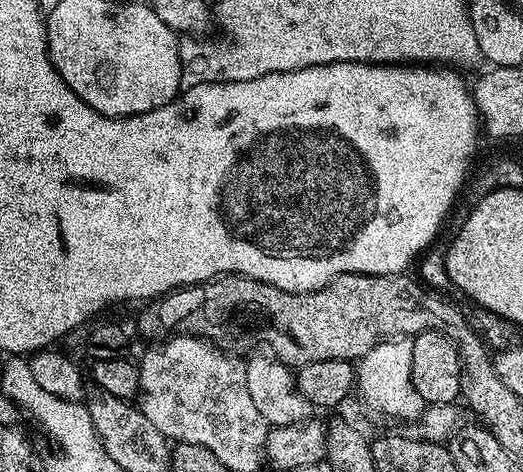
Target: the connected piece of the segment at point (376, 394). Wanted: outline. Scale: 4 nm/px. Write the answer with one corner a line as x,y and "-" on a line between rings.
392,336
378,342
357,366
357,390
363,393
363,402
375,414
388,414
407,422
424,413
425,403
421,392
413,388
413,356
411,342

